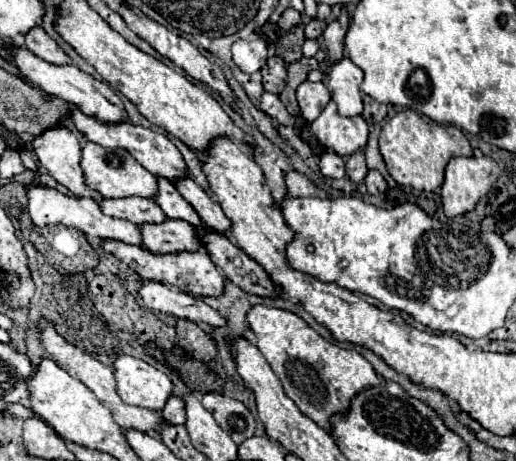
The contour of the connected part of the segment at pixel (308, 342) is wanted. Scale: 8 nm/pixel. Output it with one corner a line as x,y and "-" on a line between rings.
254,305
248,311
248,325
256,335
256,347
282,381
286,395
316,425
330,431
330,417
348,409
350,399
362,389
380,385
372,365
354,349
344,349
320,337
302,317
292,311

